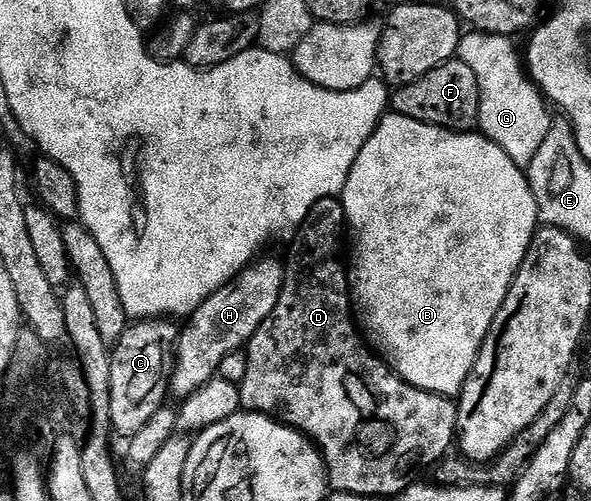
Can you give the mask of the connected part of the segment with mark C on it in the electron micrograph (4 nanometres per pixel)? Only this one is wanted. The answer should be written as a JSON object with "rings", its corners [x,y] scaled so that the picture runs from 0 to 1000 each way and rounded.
{"rings":[[[254,633],[218,645],[208,669],[188,697],[188,856],[206,876],[227,872],[262,820],[281,814],[293,758],[293,723],[299,679],[306,673],[301,643]]]}

